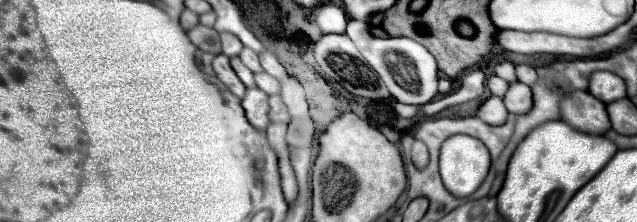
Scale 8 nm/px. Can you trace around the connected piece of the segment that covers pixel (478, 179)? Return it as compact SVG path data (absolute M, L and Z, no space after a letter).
M457 134L441 146L441 178L445 188L457 198L471 196L483 184L489 164L487 146L477 138Z

